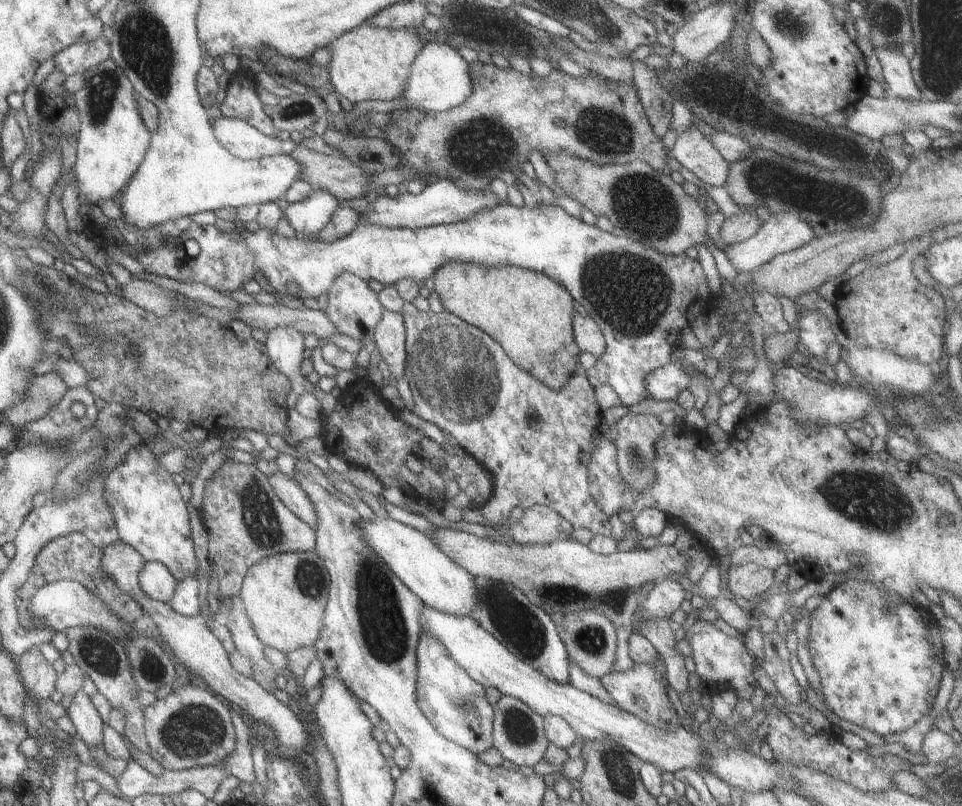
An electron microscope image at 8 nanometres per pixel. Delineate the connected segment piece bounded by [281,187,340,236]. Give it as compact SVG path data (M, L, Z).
M311 187L306 198L287 204L281 212L296 234L309 236L326 226L339 204L329 192Z

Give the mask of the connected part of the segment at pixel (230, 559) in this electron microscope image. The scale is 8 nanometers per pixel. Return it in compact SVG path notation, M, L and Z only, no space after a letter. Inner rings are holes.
M225 459L223 464L214 470L211 478L205 481L203 498L199 507L199 517L207 533L207 552L209 568L219 583L218 592L223 597L233 597L240 590L243 576L255 562L265 556L286 551L309 551L314 548L314 531L306 523L298 520L274 496L267 477L256 468L255 464L243 459Z

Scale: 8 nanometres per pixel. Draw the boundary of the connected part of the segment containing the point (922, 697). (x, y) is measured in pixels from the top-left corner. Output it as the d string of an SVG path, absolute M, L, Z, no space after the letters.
M847 580L837 583L830 592L827 592L821 599L821 604L807 616L809 619L809 632L805 642L807 650L811 657L811 664L817 672L819 678L819 692L823 695L824 705L838 719L850 722L861 729L875 732L879 736L887 734L898 734L910 728L915 722L927 713L927 708L933 703L934 697L938 692L939 680L941 672L946 666L944 660L944 651L940 642L938 629L936 628L936 620L927 612L927 609L917 607L911 603L896 604L888 595L883 595L875 586L872 586L868 581L862 582L859 580Z

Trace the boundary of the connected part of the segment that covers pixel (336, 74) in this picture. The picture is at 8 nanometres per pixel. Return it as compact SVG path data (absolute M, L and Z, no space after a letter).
M365 23L343 32L328 45L329 61L325 66L328 82L331 84L336 97L341 96L351 105L358 102L380 100L390 101L398 98L404 89L405 78L410 70L411 62L421 51L422 44L419 41L420 33L409 29L381 29Z

